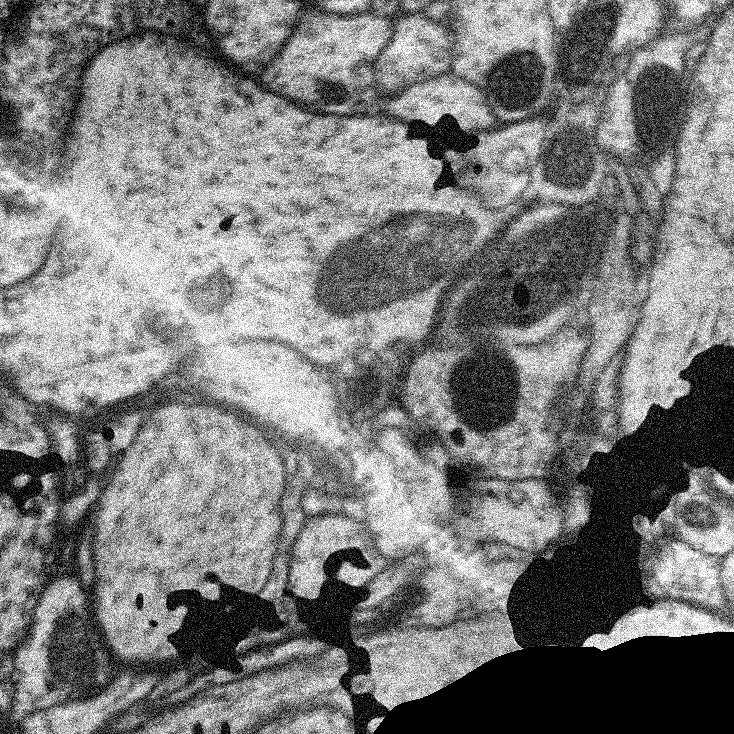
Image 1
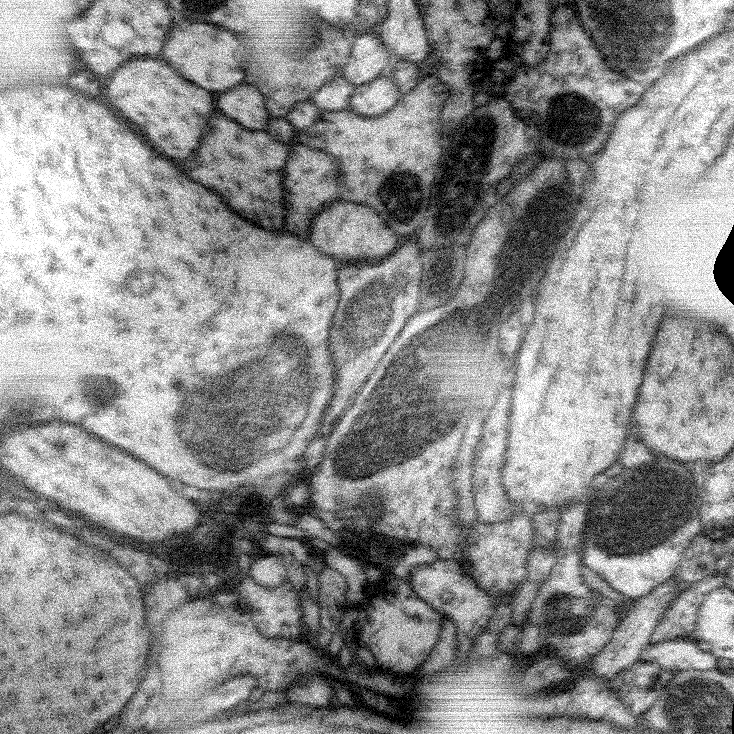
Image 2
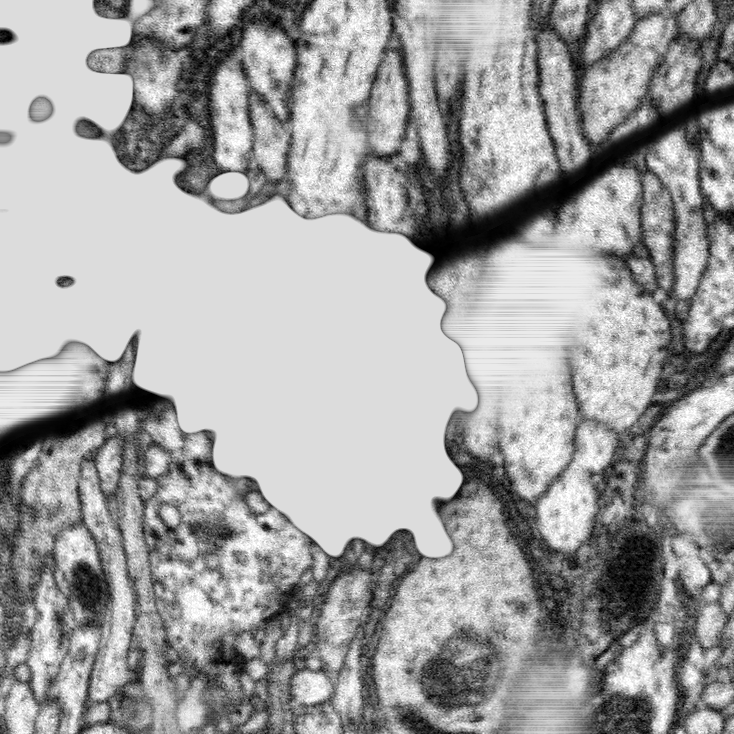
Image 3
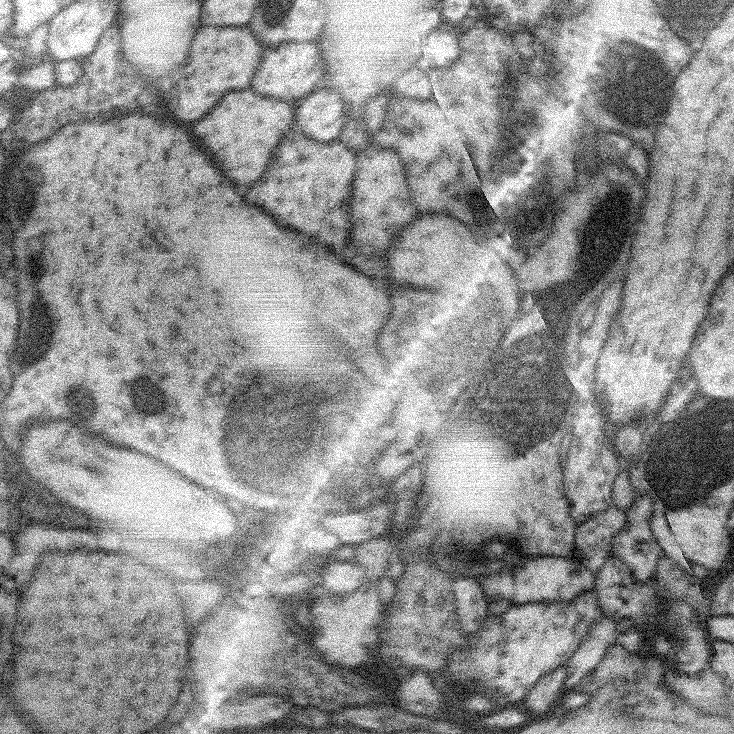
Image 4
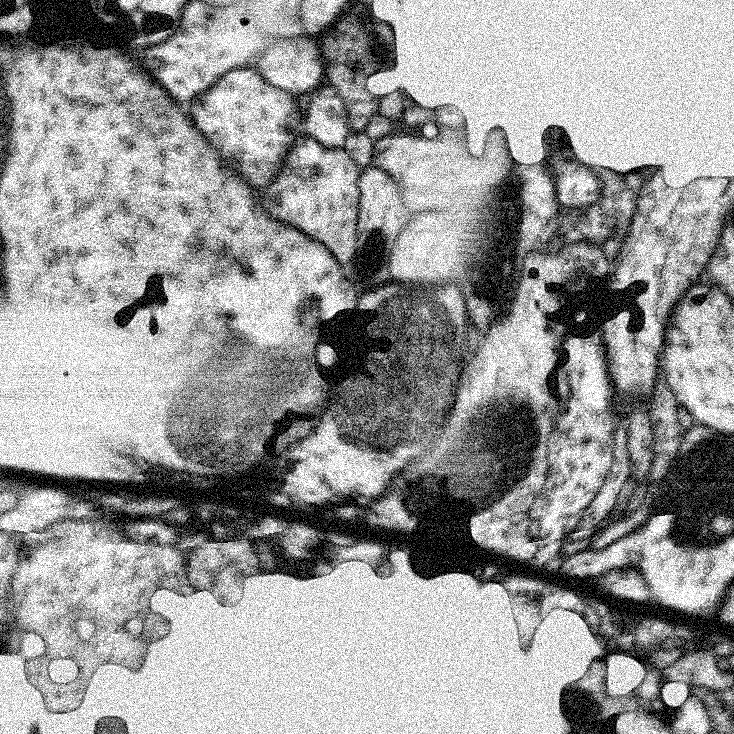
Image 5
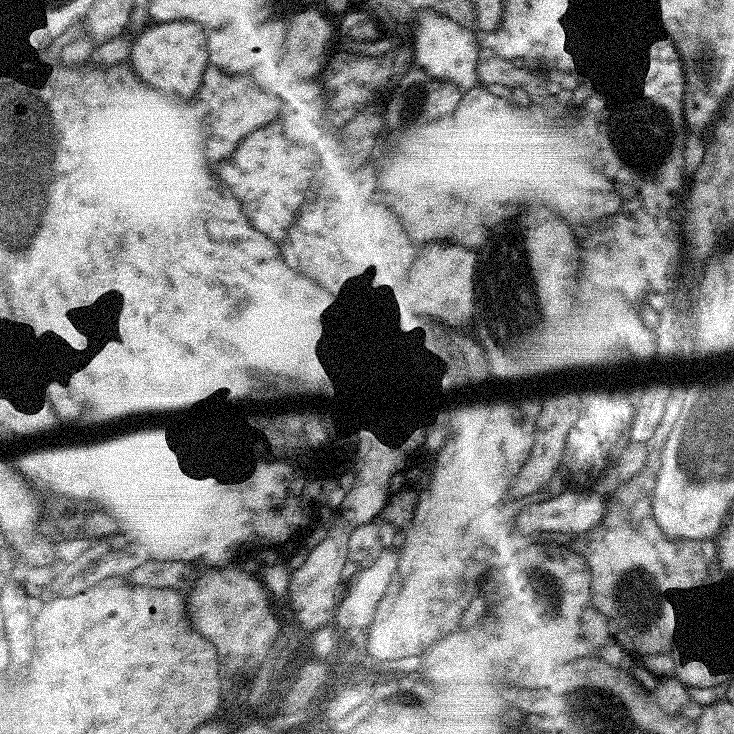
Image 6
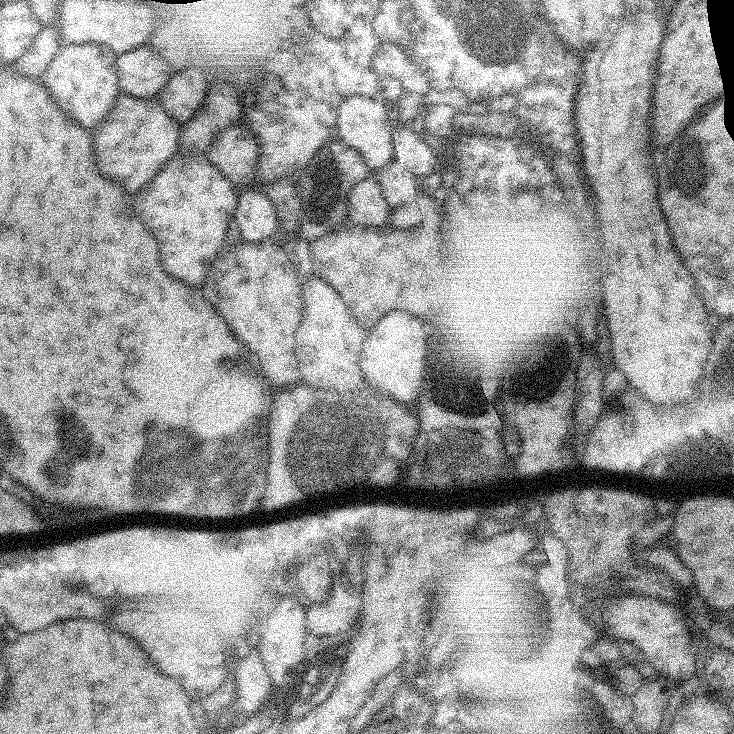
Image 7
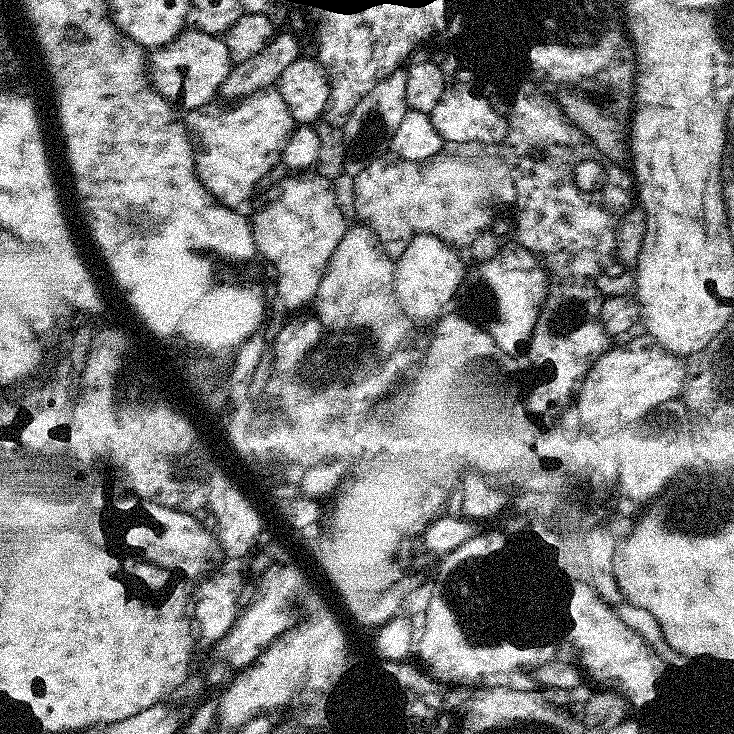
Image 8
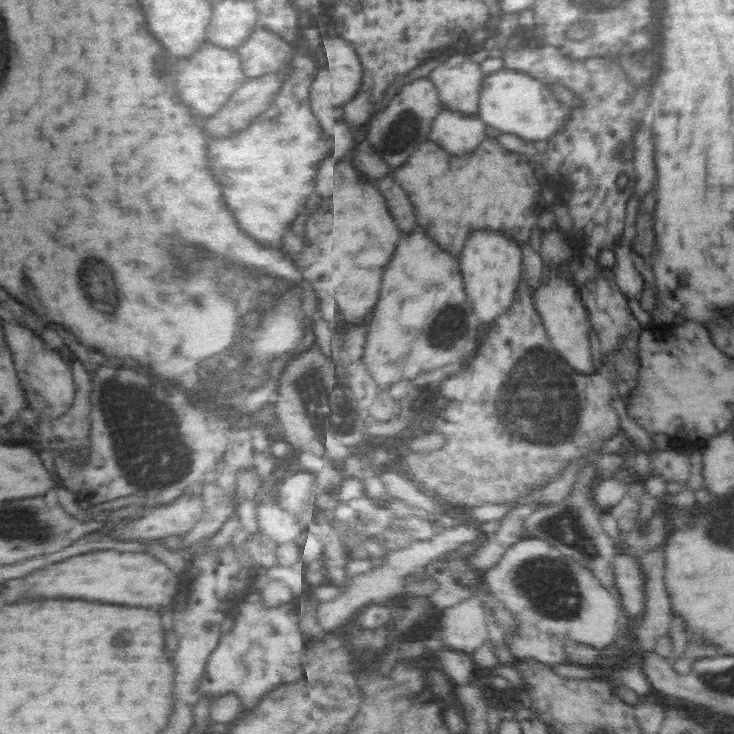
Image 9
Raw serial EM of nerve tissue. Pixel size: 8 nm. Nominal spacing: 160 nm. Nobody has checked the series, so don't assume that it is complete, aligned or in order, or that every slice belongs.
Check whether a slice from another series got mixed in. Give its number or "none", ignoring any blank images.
3

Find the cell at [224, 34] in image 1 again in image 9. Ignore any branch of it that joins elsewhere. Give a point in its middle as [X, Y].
[267, 173]

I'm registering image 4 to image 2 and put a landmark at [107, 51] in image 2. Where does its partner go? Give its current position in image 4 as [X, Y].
[193, 94]

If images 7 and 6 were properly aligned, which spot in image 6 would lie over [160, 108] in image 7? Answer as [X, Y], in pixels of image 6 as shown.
[250, 91]

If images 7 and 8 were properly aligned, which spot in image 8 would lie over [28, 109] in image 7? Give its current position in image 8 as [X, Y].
[67, 22]

